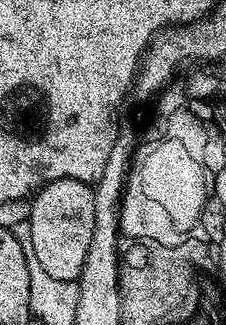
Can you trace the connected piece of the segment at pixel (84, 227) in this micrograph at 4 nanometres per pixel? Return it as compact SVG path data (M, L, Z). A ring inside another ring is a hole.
M70 178L51 180L31 197L30 203L32 203L32 209L26 217L28 237L32 243L30 255L38 258L38 266L42 266L42 270L46 270L46 274L50 274L52 278L79 281L86 262L86 254L90 250L90 238L94 238L96 229L93 185Z

